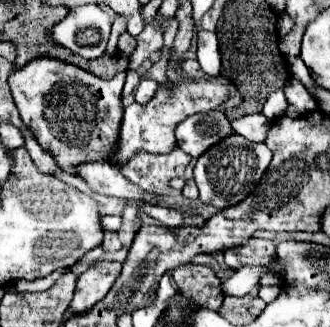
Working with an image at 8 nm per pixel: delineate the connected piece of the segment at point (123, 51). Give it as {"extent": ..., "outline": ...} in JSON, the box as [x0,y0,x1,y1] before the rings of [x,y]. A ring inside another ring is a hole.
{"extent":[118,33,136,57],"outline":[[[122,33],[118,39],[118,55],[122,57],[130,57],[136,49],[136,39],[130,33]]]}

